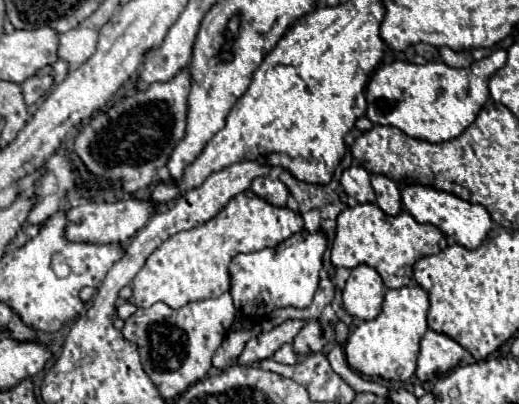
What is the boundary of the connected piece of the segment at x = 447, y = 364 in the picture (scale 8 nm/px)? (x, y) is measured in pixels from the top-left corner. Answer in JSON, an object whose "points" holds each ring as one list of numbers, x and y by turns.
{"points":[[427,330,421,338,421,350,417,358,417,378,421,382,435,380,447,374,463,358,463,348,449,336]]}

